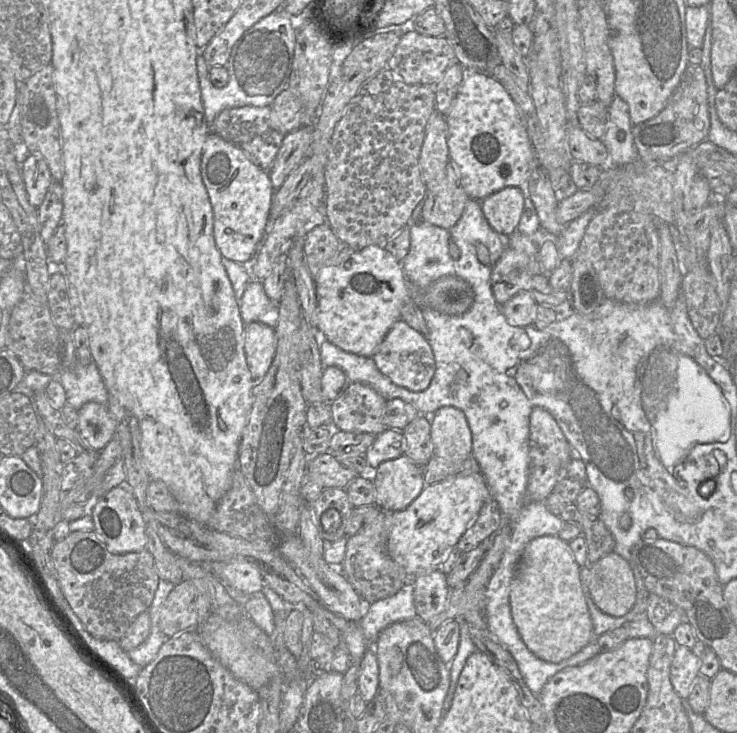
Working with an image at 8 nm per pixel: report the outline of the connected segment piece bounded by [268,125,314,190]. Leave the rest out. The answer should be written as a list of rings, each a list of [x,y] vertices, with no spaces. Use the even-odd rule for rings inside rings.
[[[303,125],[284,136],[280,149],[268,169],[274,190],[278,189],[290,173],[308,156],[313,131],[313,125]]]

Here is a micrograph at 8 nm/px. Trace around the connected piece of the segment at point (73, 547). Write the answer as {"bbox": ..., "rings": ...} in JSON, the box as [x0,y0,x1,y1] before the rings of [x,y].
{"bbox":[51,531,160,641],"rings":[[[94,531],[70,532],[64,539],[54,542],[51,558],[60,589],[71,609],[91,635],[103,640],[119,641],[124,636],[135,618],[149,609],[160,579],[154,559],[147,549],[113,554]]]}

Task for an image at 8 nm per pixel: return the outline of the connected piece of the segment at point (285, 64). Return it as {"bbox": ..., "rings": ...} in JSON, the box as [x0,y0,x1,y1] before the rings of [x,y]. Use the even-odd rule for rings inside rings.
{"bbox":[196,9,297,127],"rings":[[[283,9],[276,10],[260,19],[239,38],[225,65],[229,79],[222,88],[217,88],[212,84],[209,77],[210,67],[200,51],[196,66],[208,127],[225,109],[242,106],[270,106],[278,94],[289,88],[297,32],[292,28],[289,16],[291,15],[285,13]]]}

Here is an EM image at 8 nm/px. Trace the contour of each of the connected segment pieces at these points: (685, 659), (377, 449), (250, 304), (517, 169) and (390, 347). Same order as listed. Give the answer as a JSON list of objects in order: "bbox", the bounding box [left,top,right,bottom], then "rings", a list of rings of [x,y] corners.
[{"bbox":[670,646,699,700],"rings":[[[677,646],[670,667],[670,681],[676,693],[686,700],[699,675],[699,660],[692,649]]]},{"bbox":[365,428,404,468],"rings":[[[388,428],[375,437],[365,453],[365,459],[371,467],[377,468],[384,461],[400,457],[403,452],[404,435],[402,431]]]},{"bbox":[239,279,279,328],"rings":[[[251,279],[239,302],[240,314],[245,324],[260,322],[276,328],[279,318],[278,304],[266,295],[262,282]]]},{"bbox":[445,72,536,201],"rings":[[[467,72],[445,117],[449,158],[459,171],[462,188],[470,199],[482,201],[505,187],[528,182],[536,155],[518,108],[506,89],[490,73]]]},{"bbox":[372,319,435,392],"rings":[[[402,319],[397,320],[372,356],[379,371],[399,387],[413,392],[428,388],[435,373],[435,359],[428,340]]]}]

